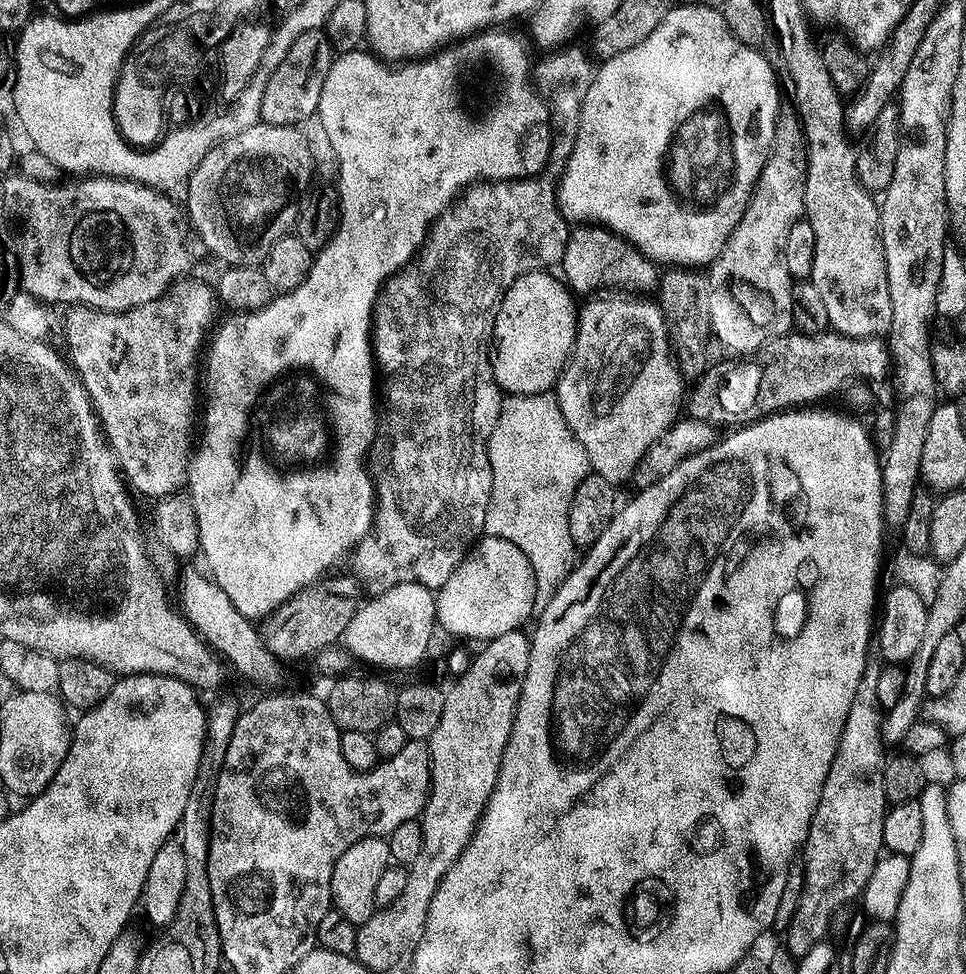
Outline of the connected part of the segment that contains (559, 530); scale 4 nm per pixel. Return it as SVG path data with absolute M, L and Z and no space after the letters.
M549 390L525 396L508 394L501 399L498 422L488 439L488 457L492 493L490 506L486 510L484 532L514 543L529 560L535 584L533 613L539 614L546 610L558 586L562 586L578 563L578 549L570 538L570 502L574 498L574 490L578 490L580 483L590 474L586 450L582 450L582 442L574 438L566 418L562 418L562 406L558 406L555 391Z

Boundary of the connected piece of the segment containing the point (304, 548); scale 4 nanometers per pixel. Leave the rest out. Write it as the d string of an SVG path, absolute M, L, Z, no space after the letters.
M500 26L476 30L423 58L412 58L407 62L385 62L368 50L342 52L333 59L330 74L326 74L326 82L322 86L318 121L320 120L320 128L336 155L336 232L328 239L326 247L315 253L308 277L304 279L302 286L273 295L271 302L260 308L233 311L228 314L232 316L226 317L220 325L215 325L207 341L206 351L202 356L204 433L201 436L199 433L198 443L188 462L186 495L192 501L192 510L196 515L197 538L200 540L198 552L201 557L204 555L204 560L208 563L207 571L222 586L222 590L226 590L226 598L230 598L230 602L234 602L234 606L238 606L238 610L250 621L260 622L260 619L263 621L272 616L296 592L325 579L335 569L332 567L373 531L378 497L373 473L370 468L368 472L364 459L376 440L378 364L374 359L374 309L384 285L424 247L430 236L430 229L461 195L460 188L467 189L481 182L532 178L545 171L554 135L548 101L534 83L534 64L532 68L523 38L503 31L506 30Z

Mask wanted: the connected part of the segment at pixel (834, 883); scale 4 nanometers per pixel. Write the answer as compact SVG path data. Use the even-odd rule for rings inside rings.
M869 666L854 696L854 706L842 730L834 762L830 762L830 774L822 786L822 798L818 798L818 810L810 822L808 837L802 849L806 870L806 882L802 898L798 898L798 910L789 922L786 935L787 955L793 958L805 956L814 950L816 943L829 934L828 927L839 908L863 893L874 866L885 851L882 826L886 801L883 792L883 756L885 747L880 738L882 709L878 702L878 674L881 669Z

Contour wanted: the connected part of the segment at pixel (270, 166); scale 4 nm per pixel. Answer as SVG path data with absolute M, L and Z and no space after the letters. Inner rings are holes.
M257 122L242 134L234 134L228 140L216 144L198 162L198 166L188 177L186 191L188 204L186 215L191 227L200 235L200 240L225 265L254 264L259 265L266 258L268 247L278 238L289 235L296 223L298 199L296 195L303 193L313 183L312 148L306 137L300 133L299 127L287 124L274 126Z

